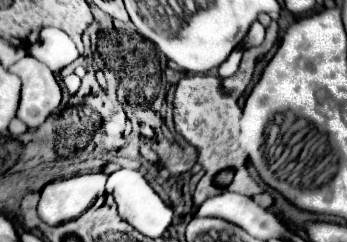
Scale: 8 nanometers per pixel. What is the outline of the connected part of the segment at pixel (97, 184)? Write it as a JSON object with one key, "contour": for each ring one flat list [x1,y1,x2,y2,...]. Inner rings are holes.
{"contour":[[98,172,50,182,40,196,40,218,50,226,76,220,96,202,96,198,104,196,106,178,106,174]]}

